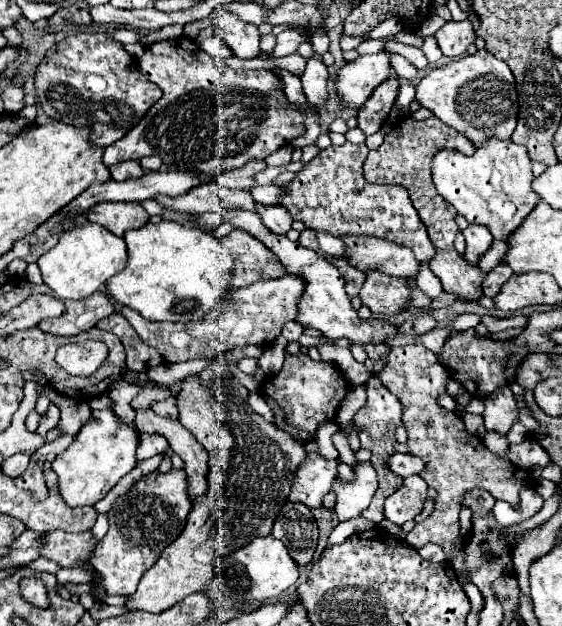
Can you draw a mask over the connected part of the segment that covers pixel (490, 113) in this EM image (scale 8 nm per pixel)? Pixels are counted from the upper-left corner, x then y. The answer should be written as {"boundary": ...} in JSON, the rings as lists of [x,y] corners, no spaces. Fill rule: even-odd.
{"boundary":[[[477,50],[477,54],[459,56],[453,62],[433,68],[417,86],[417,100],[429,108],[441,122],[465,134],[473,144],[483,146],[487,138],[509,140],[519,120],[519,100],[515,78],[505,62]]]}

